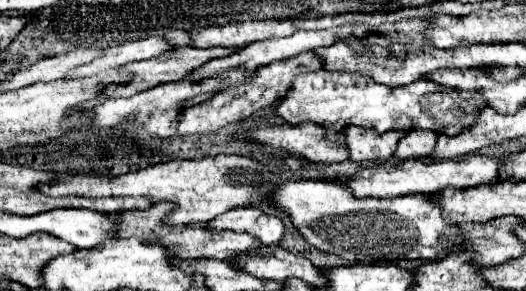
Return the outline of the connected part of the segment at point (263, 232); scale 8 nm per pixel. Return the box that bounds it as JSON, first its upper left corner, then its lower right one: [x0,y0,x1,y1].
[204,208,284,246]

